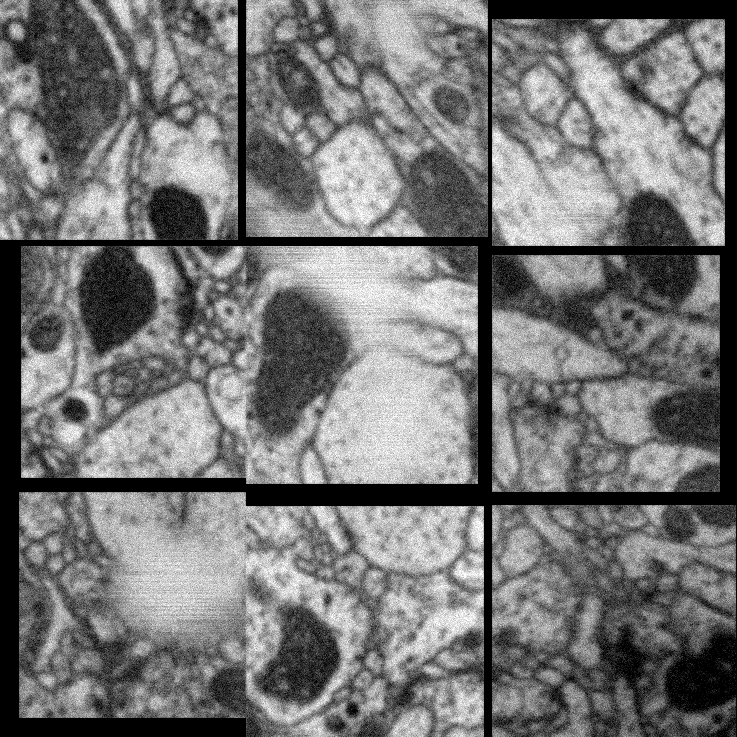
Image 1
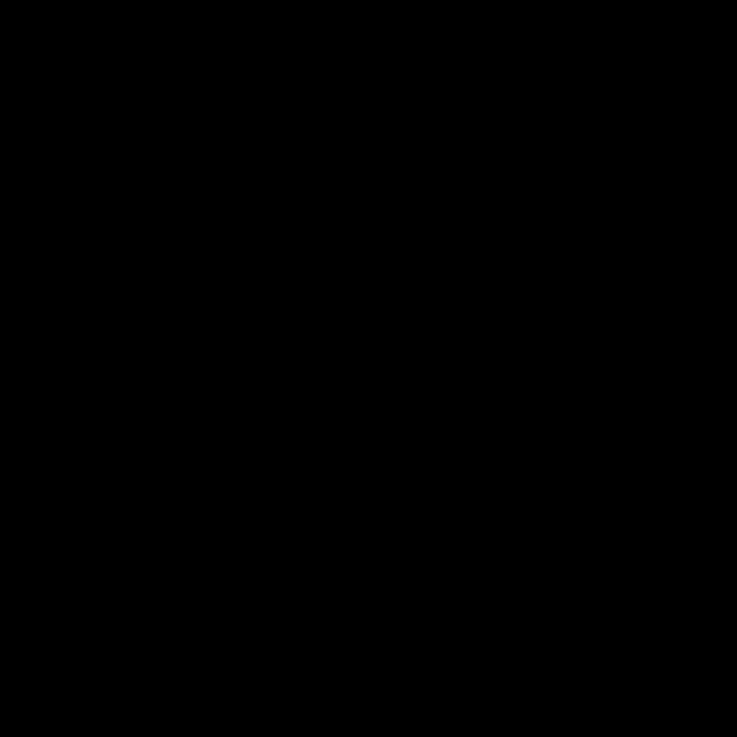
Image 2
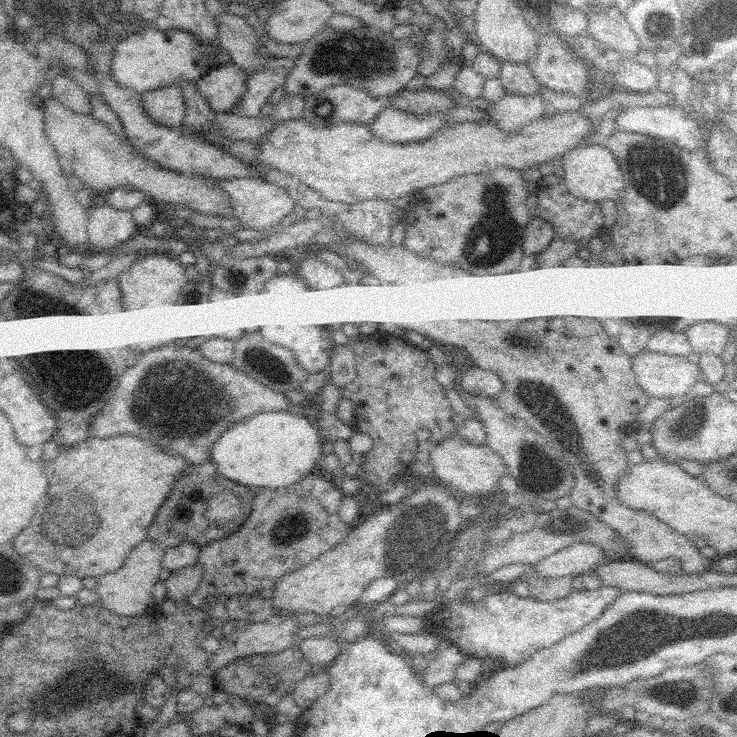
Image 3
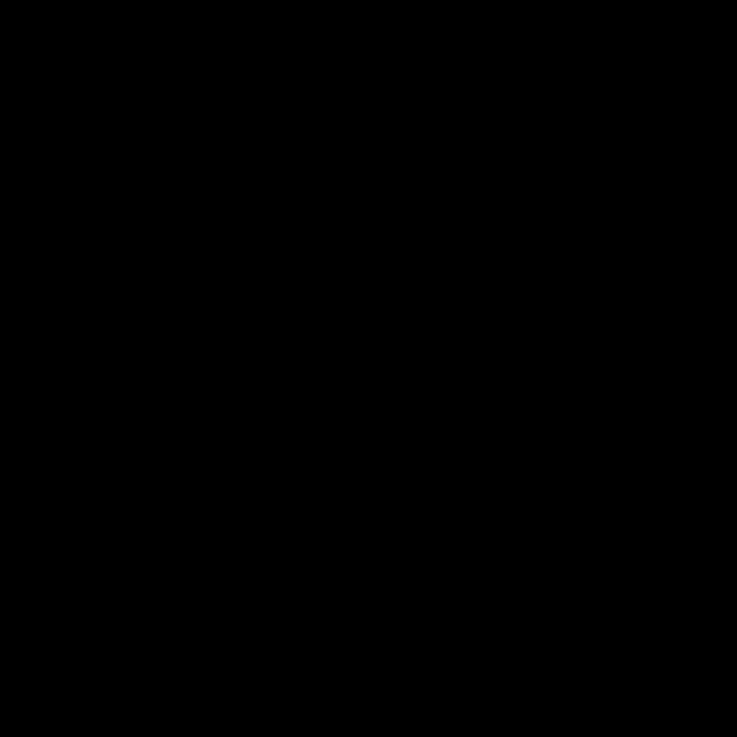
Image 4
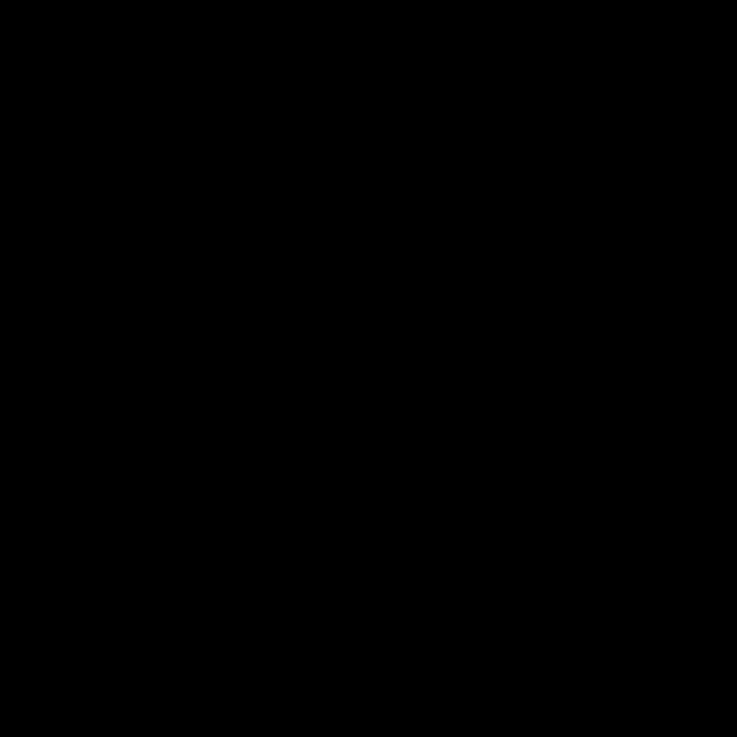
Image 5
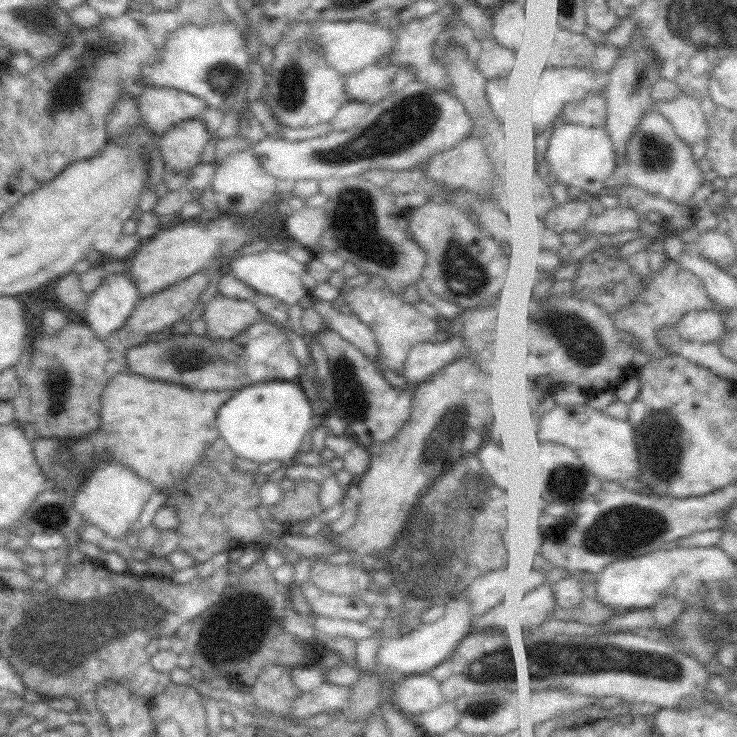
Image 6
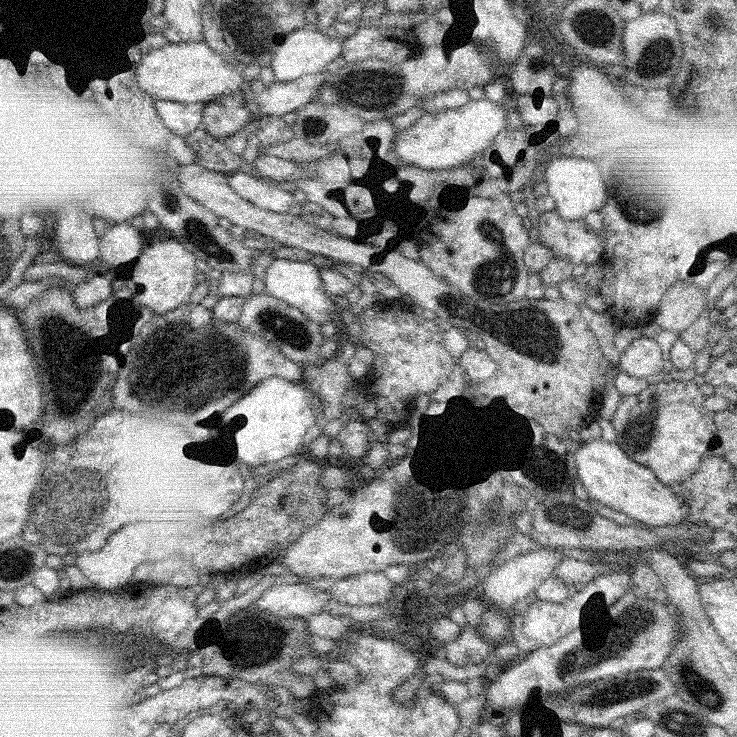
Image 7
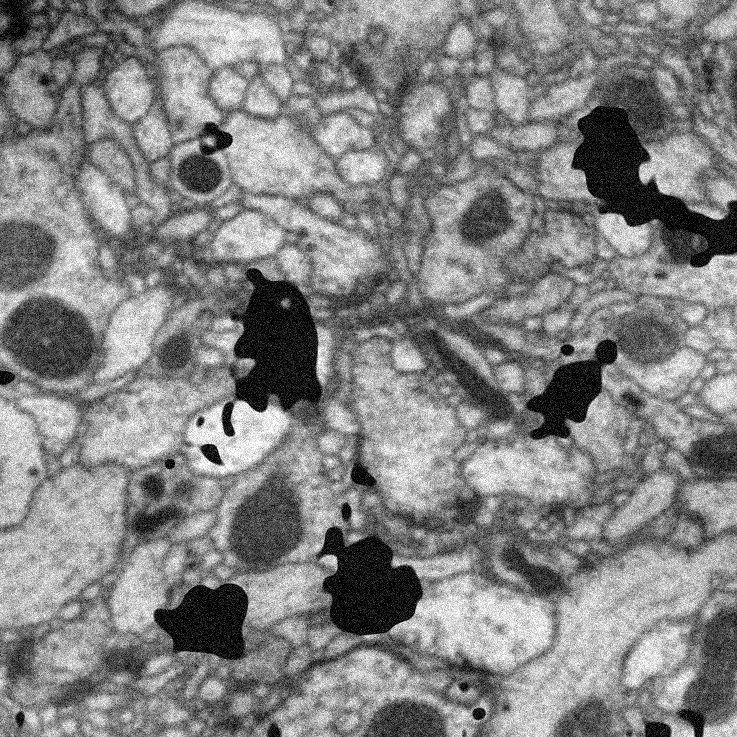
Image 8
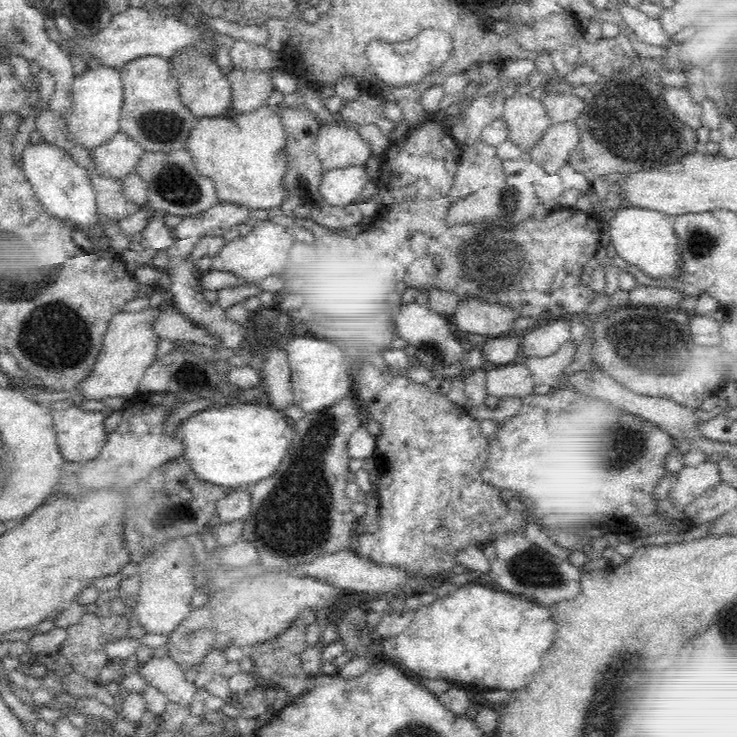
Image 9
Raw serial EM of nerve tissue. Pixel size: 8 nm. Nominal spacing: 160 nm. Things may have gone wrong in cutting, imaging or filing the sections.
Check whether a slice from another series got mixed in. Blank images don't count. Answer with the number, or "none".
1

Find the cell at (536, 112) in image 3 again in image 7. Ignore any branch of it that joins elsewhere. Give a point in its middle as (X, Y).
(510, 148)

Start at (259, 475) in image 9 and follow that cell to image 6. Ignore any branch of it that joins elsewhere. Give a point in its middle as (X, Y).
(271, 420)

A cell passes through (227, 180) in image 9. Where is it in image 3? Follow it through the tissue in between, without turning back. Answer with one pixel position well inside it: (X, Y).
(346, 164)

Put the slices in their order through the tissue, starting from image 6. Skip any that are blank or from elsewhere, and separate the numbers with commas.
6, 7, 3, 8, 9

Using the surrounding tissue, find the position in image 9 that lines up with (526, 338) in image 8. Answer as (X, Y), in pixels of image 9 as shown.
(525, 339)

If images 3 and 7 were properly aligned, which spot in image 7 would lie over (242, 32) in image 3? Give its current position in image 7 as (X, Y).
(239, 65)

